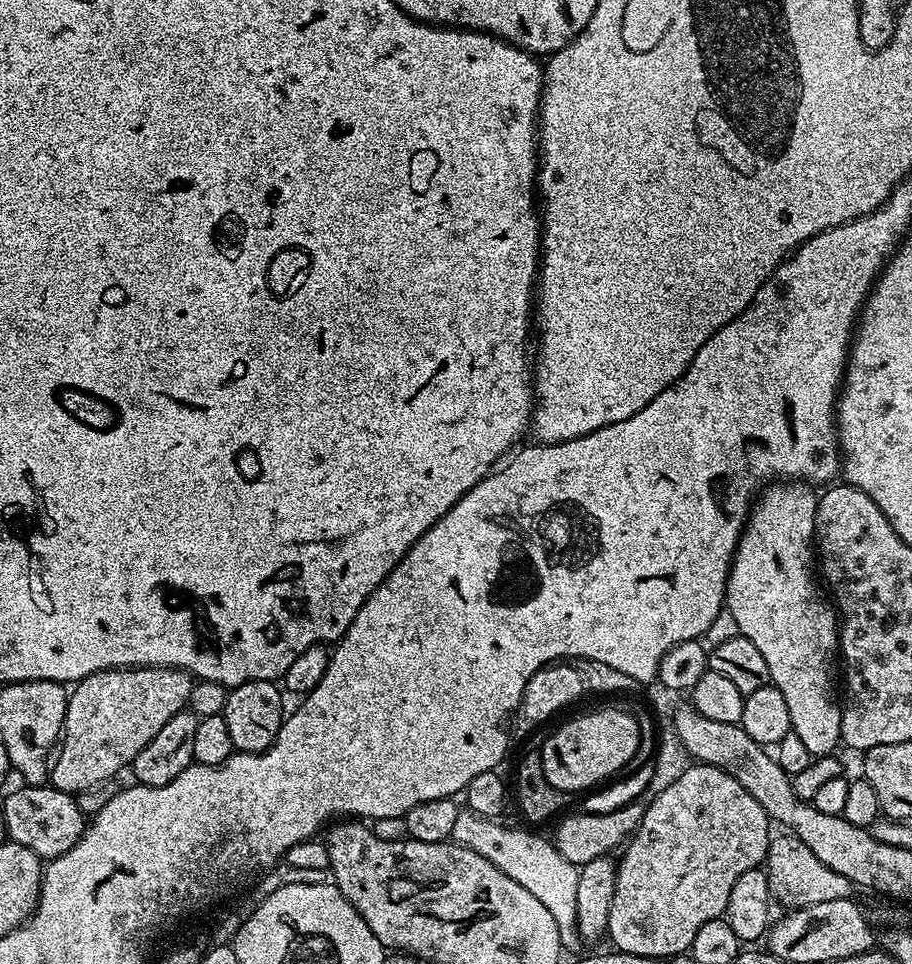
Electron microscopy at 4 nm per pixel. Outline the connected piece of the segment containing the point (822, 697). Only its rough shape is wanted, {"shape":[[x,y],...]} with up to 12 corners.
{"shape":[[769,483],[724,591],[791,732],[841,743],[838,613],[814,567],[817,499]]}

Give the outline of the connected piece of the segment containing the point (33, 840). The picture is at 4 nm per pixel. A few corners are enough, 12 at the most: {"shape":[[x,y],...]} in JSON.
{"shape":[[19,786],[4,800],[8,840],[47,862],[83,834],[77,797]]}

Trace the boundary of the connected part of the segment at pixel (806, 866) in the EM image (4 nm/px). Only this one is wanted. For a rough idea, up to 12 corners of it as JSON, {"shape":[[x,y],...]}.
{"shape":[[771,837],[766,861],[779,903],[845,899],[853,884],[806,842]]}

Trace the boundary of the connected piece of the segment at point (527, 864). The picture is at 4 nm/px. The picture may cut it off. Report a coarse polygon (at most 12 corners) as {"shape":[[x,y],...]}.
{"shape":[[461,810],[451,839],[526,886],[576,940],[577,865],[544,836]]}

